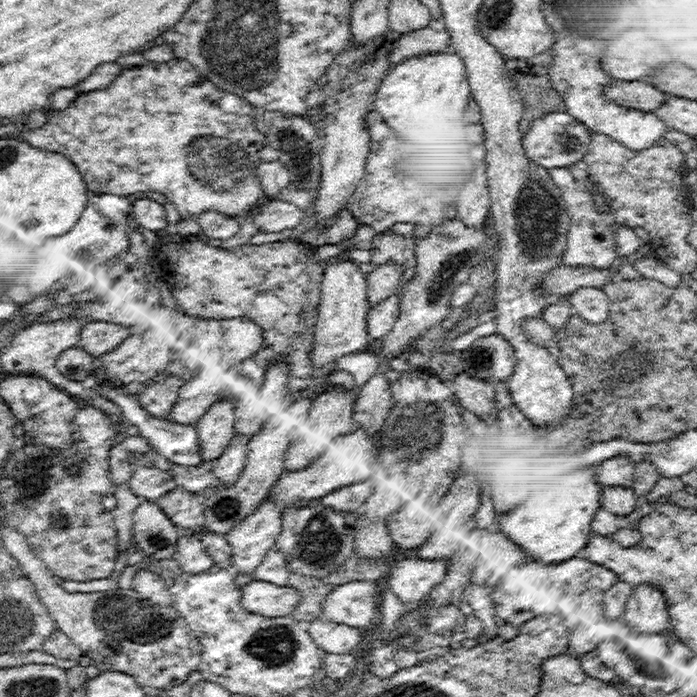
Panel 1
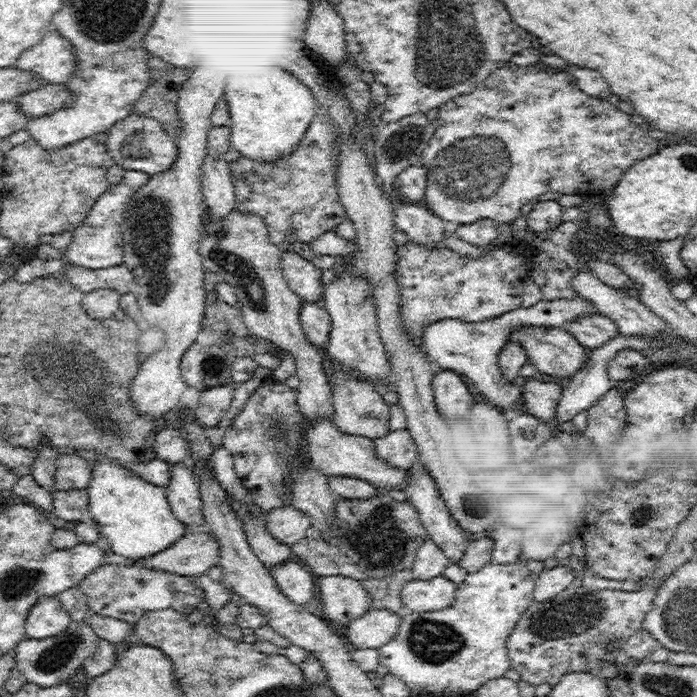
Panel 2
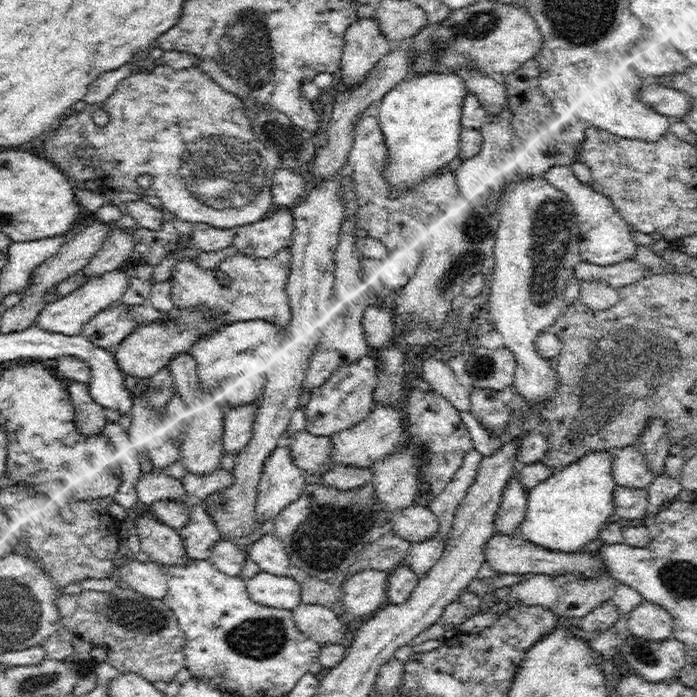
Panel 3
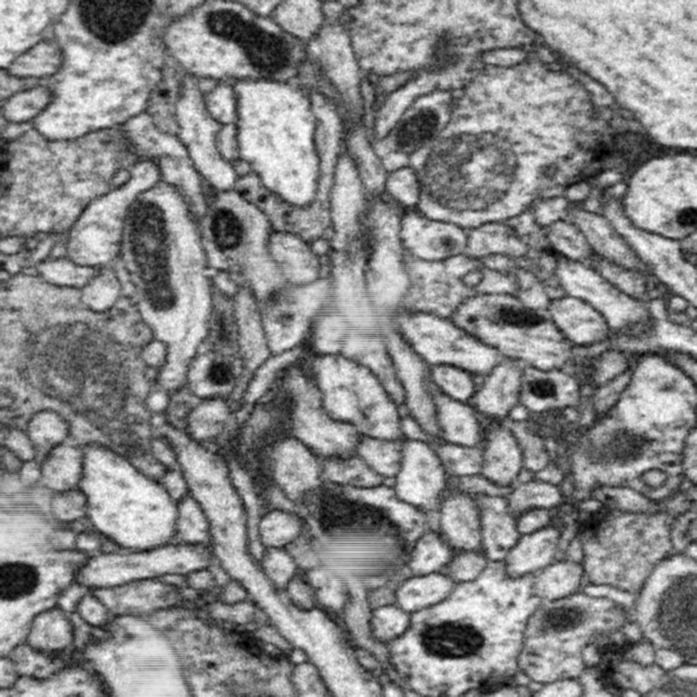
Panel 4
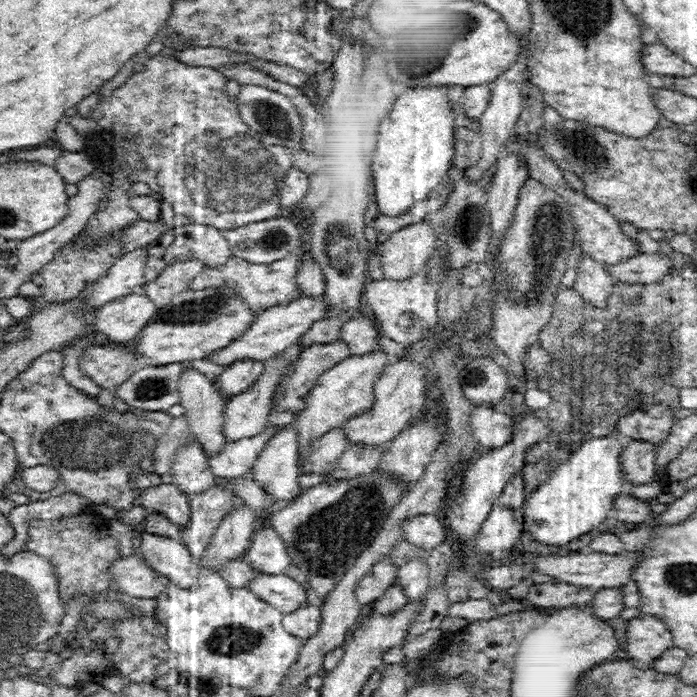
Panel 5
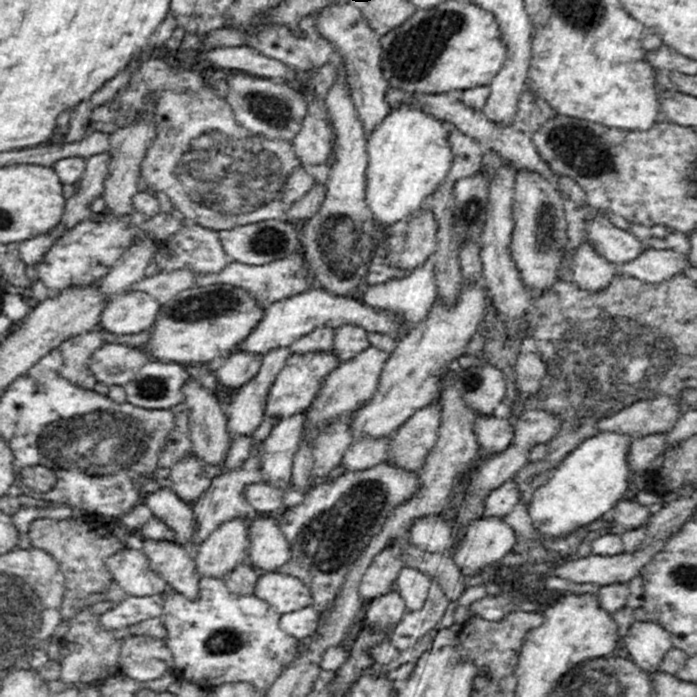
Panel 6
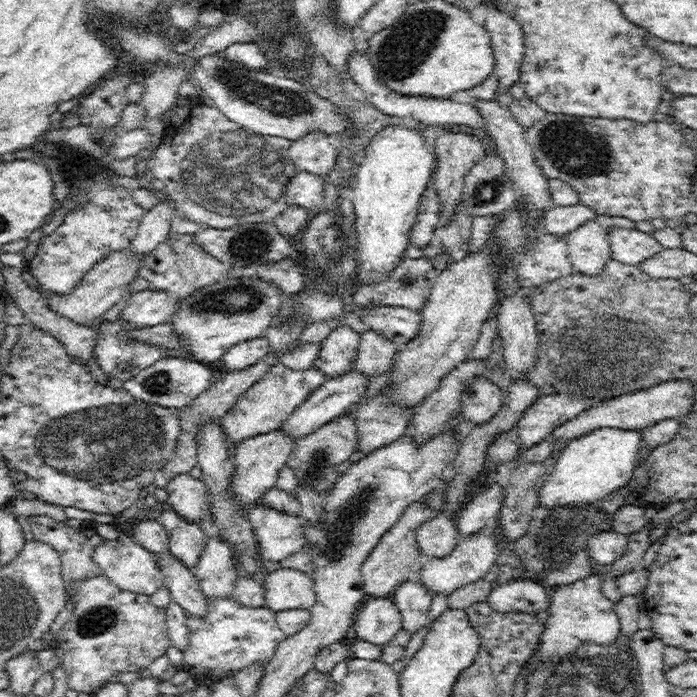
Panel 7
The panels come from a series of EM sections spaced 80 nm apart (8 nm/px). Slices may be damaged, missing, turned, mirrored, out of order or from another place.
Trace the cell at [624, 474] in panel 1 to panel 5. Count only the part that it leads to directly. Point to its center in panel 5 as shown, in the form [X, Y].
[638, 460]

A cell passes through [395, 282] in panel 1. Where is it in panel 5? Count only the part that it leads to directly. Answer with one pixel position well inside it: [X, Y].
[406, 254]

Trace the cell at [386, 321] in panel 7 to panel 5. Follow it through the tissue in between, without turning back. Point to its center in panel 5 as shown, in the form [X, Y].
[280, 327]

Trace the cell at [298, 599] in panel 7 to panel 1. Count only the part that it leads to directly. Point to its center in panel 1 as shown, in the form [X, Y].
[272, 600]

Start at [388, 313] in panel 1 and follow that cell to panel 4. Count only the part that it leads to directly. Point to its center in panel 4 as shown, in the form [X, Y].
[327, 334]

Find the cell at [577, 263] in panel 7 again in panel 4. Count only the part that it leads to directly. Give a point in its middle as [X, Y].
[99, 294]

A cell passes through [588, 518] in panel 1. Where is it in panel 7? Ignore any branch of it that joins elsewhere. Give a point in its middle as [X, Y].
[593, 467]

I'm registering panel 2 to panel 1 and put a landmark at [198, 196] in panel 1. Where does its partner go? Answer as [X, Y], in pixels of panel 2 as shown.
[493, 199]

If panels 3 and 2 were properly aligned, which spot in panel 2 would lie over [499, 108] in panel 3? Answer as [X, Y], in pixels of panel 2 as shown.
[194, 106]

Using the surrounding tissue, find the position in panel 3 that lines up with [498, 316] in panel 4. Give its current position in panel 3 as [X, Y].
[195, 318]

